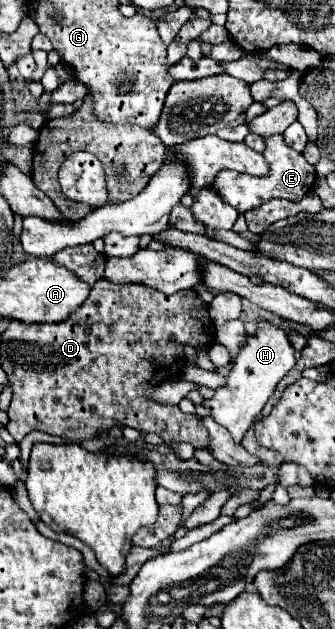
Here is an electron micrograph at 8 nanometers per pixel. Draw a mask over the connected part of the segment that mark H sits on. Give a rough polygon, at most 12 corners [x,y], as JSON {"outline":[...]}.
{"outline":[[279,325],[255,333],[229,361],[227,383],[203,407],[239,443],[277,383],[295,367]]}

